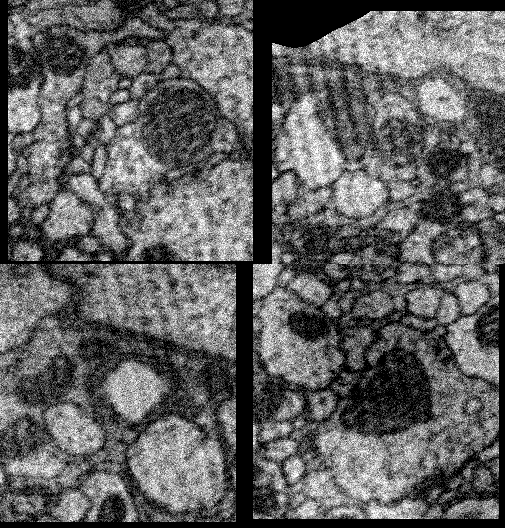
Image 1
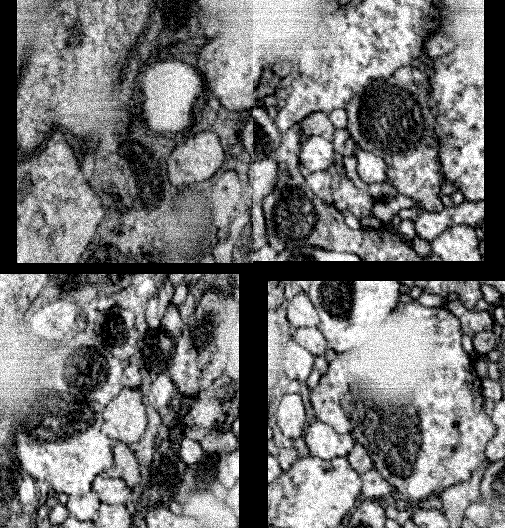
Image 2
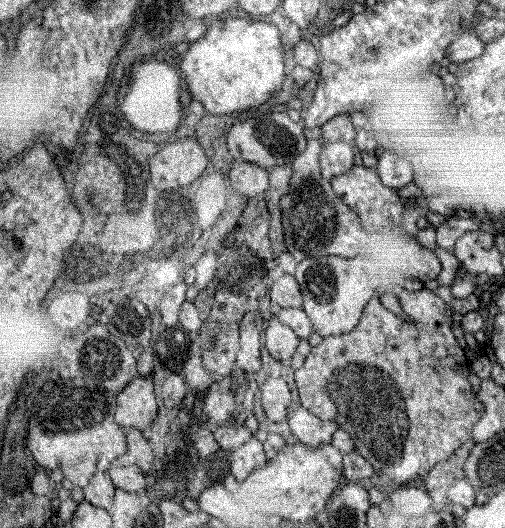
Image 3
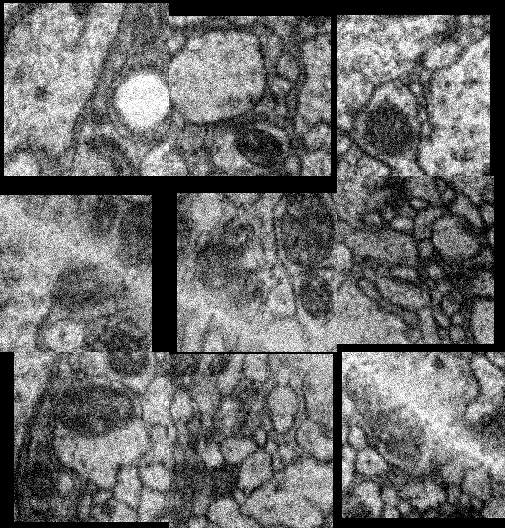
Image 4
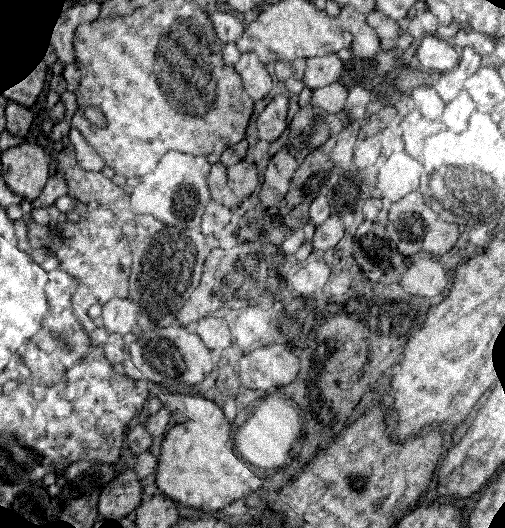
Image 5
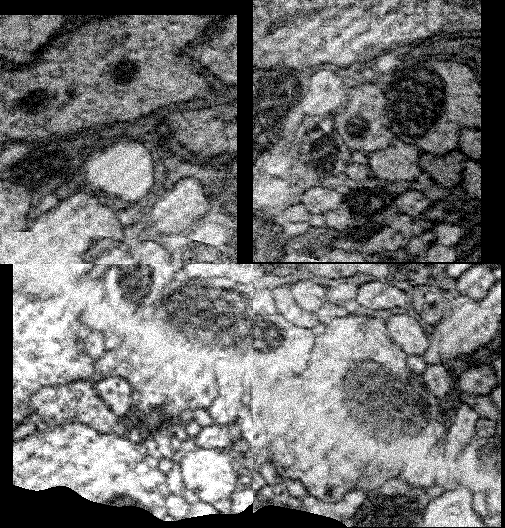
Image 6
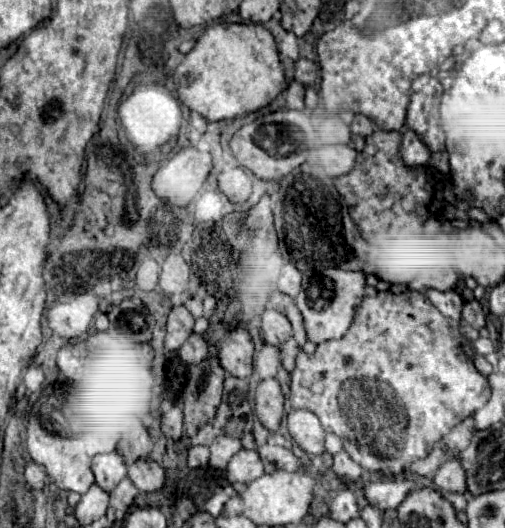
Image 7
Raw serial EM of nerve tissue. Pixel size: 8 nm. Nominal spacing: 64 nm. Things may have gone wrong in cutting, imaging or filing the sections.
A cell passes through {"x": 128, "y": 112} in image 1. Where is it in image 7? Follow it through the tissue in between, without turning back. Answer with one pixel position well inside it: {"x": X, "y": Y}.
{"x": 414, "y": 153}

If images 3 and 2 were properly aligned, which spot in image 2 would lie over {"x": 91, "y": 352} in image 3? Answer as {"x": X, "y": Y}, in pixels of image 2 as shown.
{"x": 77, "y": 362}

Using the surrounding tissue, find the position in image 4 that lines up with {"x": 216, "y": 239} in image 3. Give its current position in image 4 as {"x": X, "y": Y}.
{"x": 212, "y": 248}

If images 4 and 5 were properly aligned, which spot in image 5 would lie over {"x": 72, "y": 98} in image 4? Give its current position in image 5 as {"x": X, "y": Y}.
{"x": 330, "y": 468}

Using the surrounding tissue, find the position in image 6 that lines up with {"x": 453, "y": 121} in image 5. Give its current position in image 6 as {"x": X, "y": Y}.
{"x": 474, "y": 142}

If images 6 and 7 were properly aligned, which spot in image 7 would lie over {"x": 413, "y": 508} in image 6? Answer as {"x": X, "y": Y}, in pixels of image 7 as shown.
{"x": 487, "y": 481}

